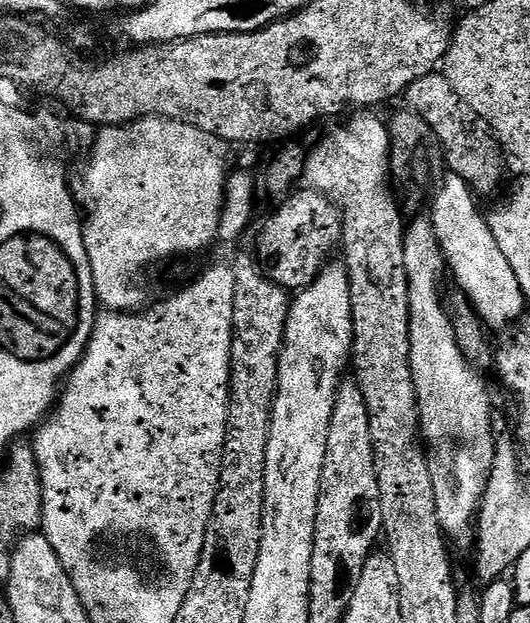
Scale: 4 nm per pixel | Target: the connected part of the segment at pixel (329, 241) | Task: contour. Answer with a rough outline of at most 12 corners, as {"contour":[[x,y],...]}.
{"contour":[[291,192],[258,233],[262,272],[287,291],[341,246],[324,194]]}

